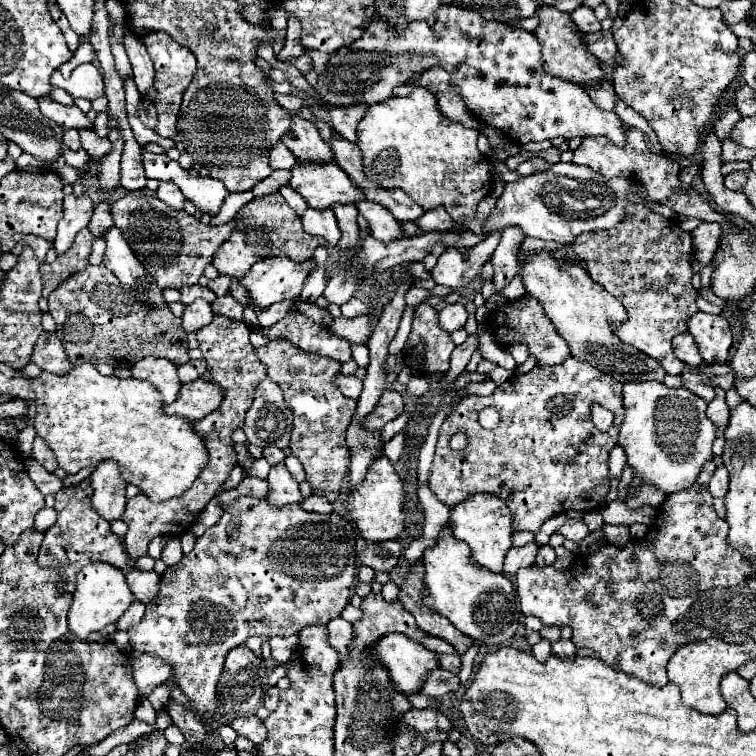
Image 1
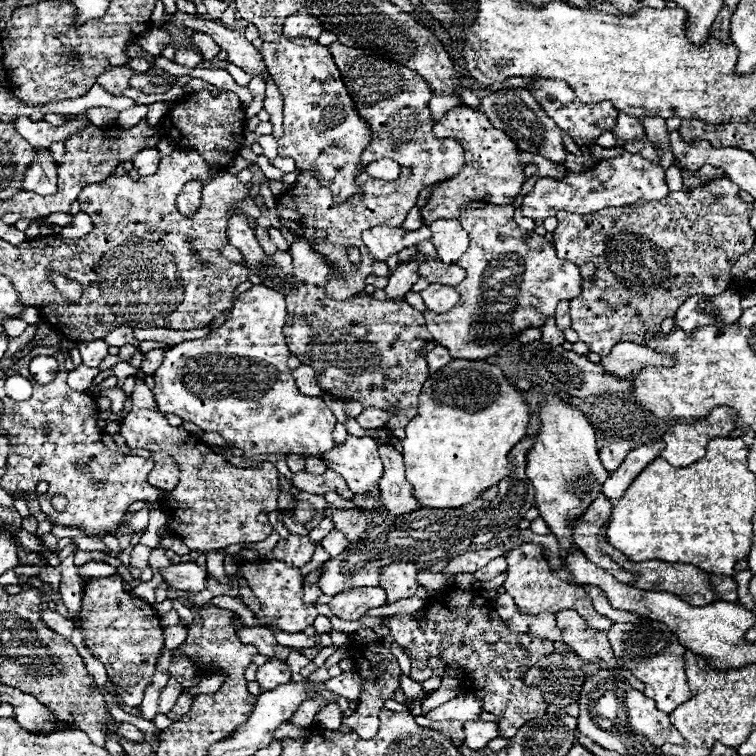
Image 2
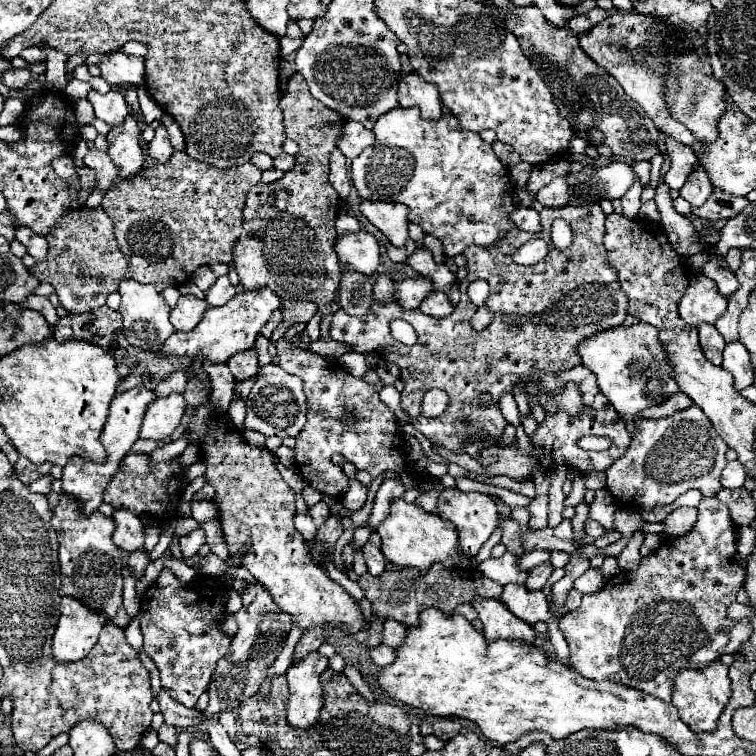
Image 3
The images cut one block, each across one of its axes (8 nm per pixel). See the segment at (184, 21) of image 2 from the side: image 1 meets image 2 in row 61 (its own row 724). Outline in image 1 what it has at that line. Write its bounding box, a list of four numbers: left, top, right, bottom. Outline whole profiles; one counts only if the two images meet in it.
[230,716,266,744]

